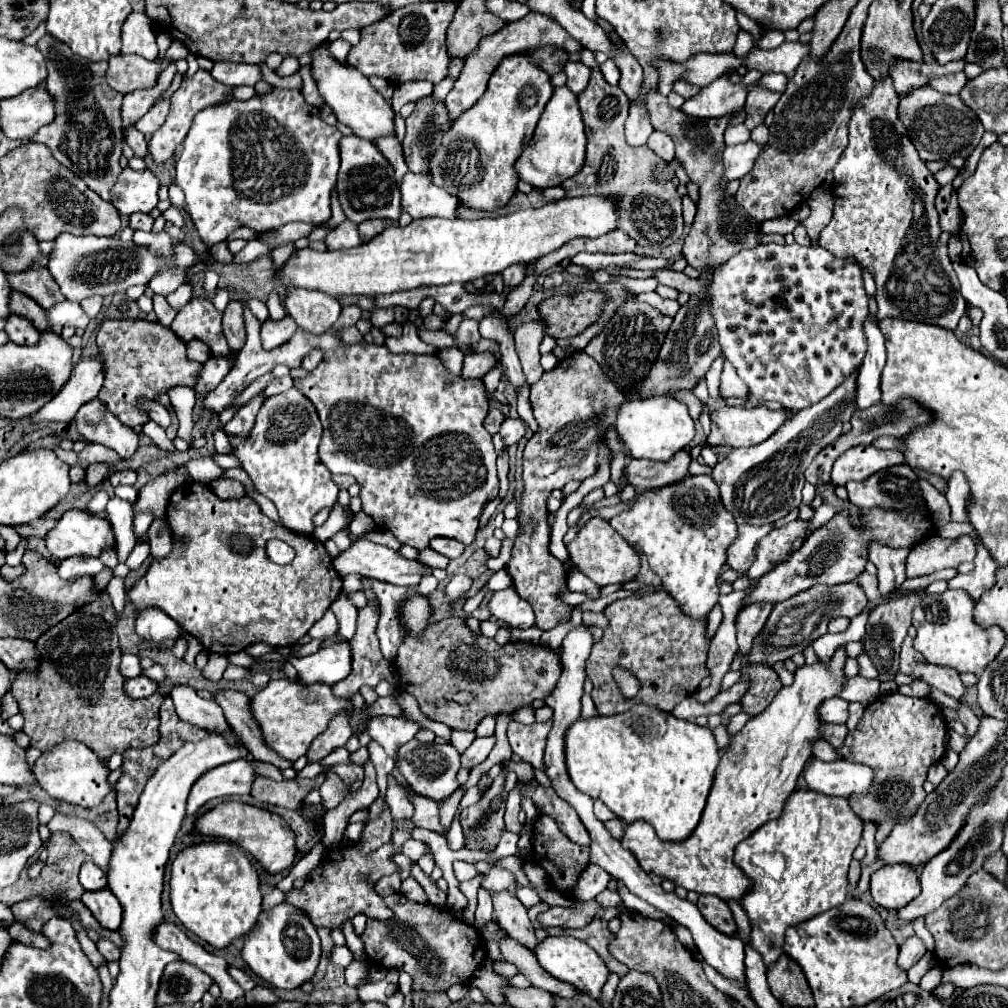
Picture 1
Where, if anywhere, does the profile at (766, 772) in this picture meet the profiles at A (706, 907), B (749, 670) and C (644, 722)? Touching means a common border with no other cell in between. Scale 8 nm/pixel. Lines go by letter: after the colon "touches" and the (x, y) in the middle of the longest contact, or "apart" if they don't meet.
A: touches (715, 895)
B: touches (769, 704)
C: touches (699, 818)

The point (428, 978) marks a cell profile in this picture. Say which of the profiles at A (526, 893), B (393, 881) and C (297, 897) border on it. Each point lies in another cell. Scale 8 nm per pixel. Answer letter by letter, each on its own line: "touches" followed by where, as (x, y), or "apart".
A: apart
B: touches (390, 893)
C: touches (381, 918)

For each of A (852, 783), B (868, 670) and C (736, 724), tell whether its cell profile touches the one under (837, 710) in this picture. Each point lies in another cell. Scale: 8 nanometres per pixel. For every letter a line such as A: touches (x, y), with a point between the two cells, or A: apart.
A: apart
B: apart
C: apart

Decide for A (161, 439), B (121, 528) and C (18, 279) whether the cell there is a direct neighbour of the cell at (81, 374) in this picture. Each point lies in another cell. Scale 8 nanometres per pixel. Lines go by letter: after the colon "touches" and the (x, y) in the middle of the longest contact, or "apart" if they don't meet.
A: apart
B: apart
C: apart

